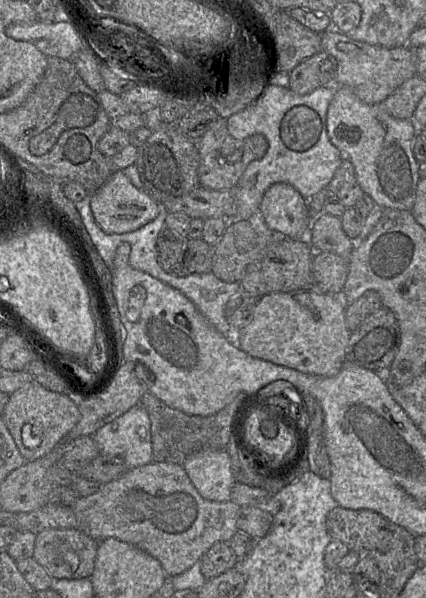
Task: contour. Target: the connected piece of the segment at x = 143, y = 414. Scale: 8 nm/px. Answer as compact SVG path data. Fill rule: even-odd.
M140 403L93 435L100 452L123 460L128 469L153 462L150 417Z

